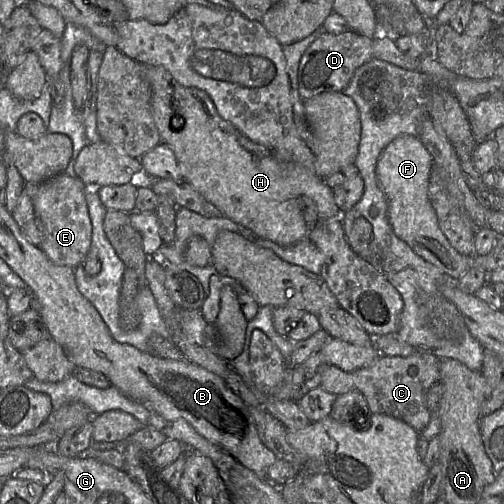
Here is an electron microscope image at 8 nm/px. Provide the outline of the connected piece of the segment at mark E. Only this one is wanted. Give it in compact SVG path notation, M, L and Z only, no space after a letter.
M59 173L35 185L32 200L35 217L44 227L44 238L38 246L53 263L76 268L83 265L91 246L92 225L85 199L86 185L76 176Z

